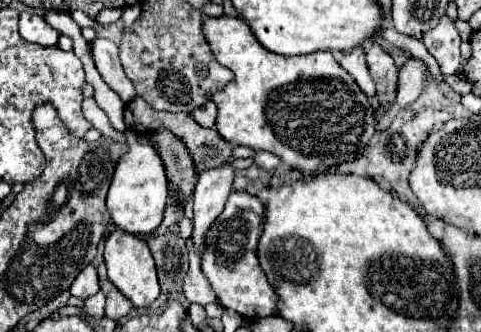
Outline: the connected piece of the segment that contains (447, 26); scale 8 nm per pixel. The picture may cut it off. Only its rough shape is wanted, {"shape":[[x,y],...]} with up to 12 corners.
{"shape":[[449,16],[423,36],[443,76],[457,72],[461,36]]}

